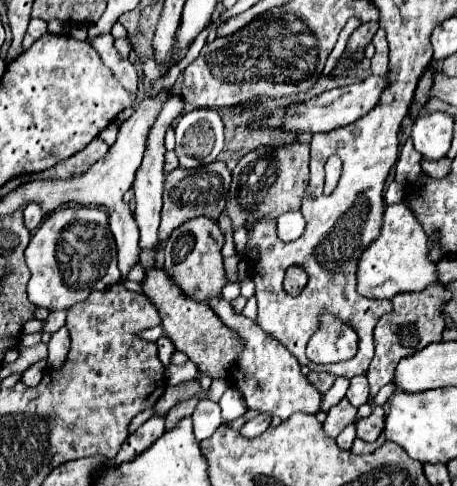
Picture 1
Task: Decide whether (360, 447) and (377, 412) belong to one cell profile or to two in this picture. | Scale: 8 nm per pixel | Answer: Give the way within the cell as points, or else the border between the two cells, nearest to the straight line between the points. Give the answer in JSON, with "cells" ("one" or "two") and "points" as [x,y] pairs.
{"cells":"two","points":[[357,438],[363,439],[368,443],[373,443],[379,439],[379,436],[381,434],[383,434]]}

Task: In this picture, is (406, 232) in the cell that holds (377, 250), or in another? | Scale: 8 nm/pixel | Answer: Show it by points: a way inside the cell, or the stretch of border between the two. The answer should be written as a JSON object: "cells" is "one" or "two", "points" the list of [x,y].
{"cells":"one","points":[[390,237]]}

